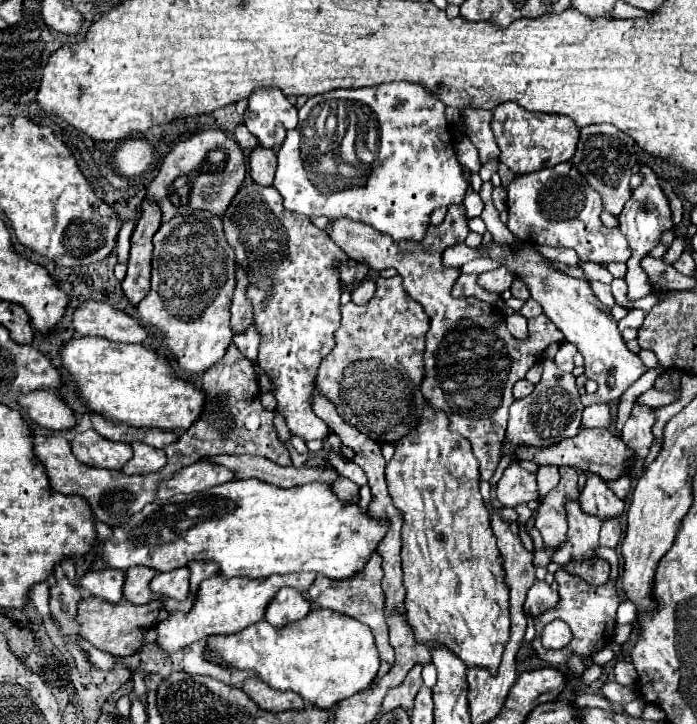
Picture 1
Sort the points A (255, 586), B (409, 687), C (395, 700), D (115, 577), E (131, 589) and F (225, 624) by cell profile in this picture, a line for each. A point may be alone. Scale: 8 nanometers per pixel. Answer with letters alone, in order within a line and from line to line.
A F
B C
D
E

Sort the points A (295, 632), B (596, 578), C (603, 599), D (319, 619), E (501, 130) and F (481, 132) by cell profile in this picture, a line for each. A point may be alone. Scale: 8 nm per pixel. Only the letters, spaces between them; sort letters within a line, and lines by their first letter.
A D
B
C
E
F

